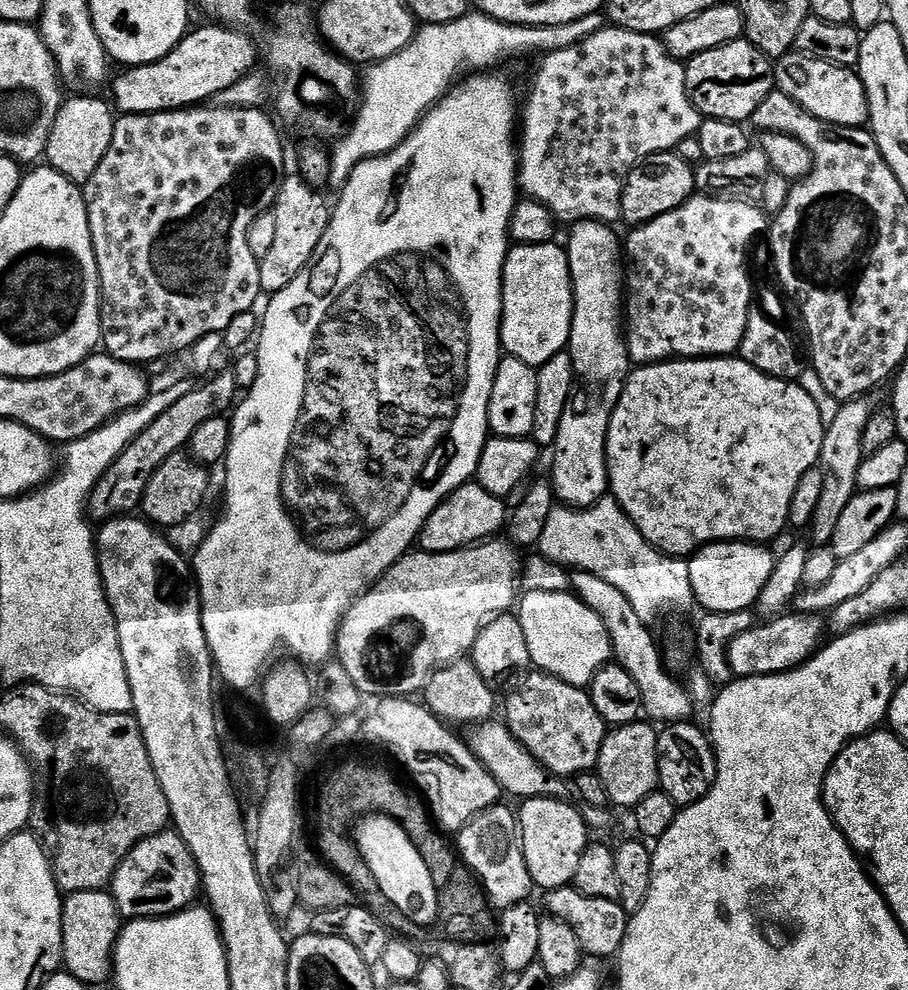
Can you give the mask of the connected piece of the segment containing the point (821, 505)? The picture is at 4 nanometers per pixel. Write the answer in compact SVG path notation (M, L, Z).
M865 394L856 400L843 401L838 410L838 418L834 418L834 422L830 422L825 427L818 461L819 470L823 474L822 495L812 515L812 523L808 526L811 540L809 543L813 547L827 547L831 543L842 512L858 490L857 474L865 457L862 450L862 430L866 430L866 422L870 422L878 407L877 401L872 401L872 398L871 395Z

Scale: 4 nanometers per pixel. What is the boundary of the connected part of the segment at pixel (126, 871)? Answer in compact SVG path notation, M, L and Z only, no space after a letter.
M165 830L138 842L138 846L134 846L134 850L130 850L126 858L122 858L118 870L112 875L110 891L116 908L125 921L157 920L159 916L172 916L197 903L196 895L199 897L202 892L200 868L190 854L184 839L175 830Z

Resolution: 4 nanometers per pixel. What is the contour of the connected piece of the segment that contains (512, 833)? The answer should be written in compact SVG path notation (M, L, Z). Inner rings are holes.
M497 806L476 816L458 833L458 856L484 887L488 903L493 909L503 910L525 903L528 895L534 892L532 875L524 857L524 845L520 842L517 817L513 813L511 816L504 806Z

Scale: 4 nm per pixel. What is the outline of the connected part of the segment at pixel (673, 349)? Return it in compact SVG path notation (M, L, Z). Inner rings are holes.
M693 194L678 210L662 214L650 222L633 227L626 236L626 343L628 358L633 365L658 364L661 360L677 358L728 358L739 353L740 343L746 334L748 314L753 307L752 276L748 273L748 247L759 232L767 233L770 220L759 203L748 198L725 198L723 196L702 196Z

